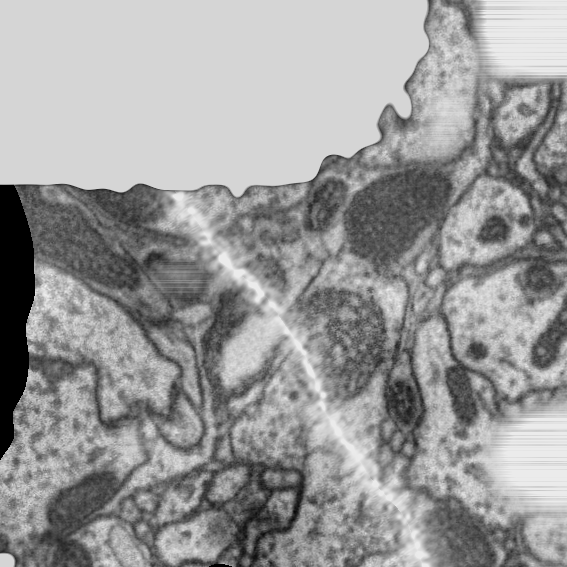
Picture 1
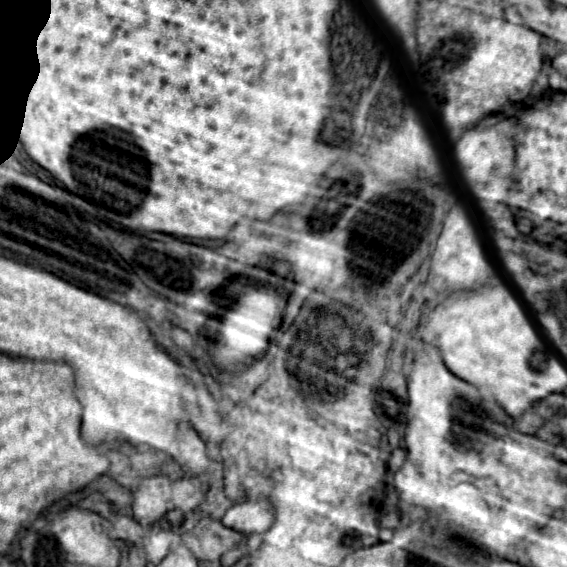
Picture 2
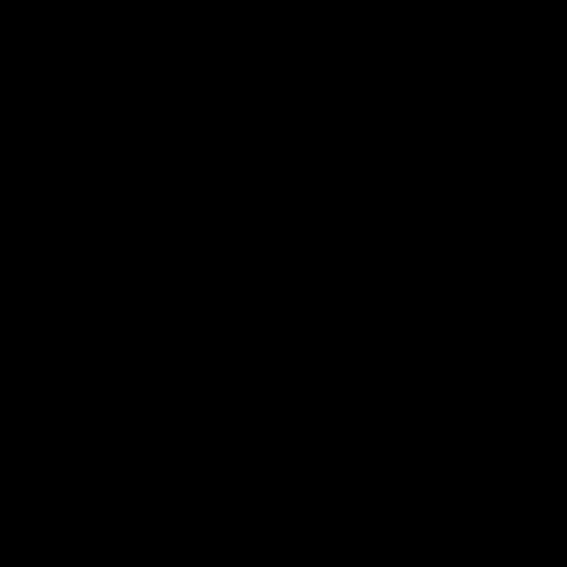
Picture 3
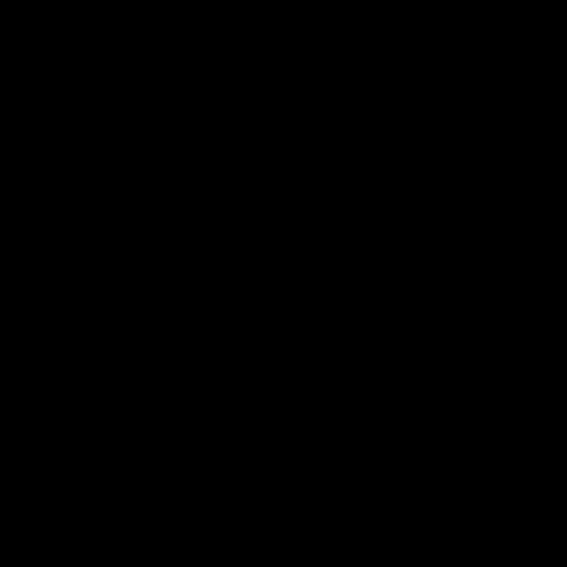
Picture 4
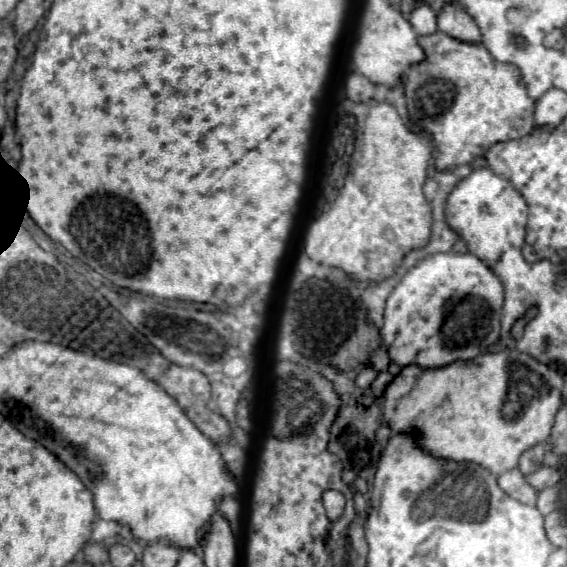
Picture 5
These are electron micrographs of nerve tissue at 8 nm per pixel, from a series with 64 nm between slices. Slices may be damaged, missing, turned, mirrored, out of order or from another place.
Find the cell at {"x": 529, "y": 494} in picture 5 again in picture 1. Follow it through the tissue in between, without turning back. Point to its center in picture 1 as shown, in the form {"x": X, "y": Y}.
{"x": 513, "y": 411}

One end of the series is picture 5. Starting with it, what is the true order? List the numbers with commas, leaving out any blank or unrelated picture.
5, 2, 1

